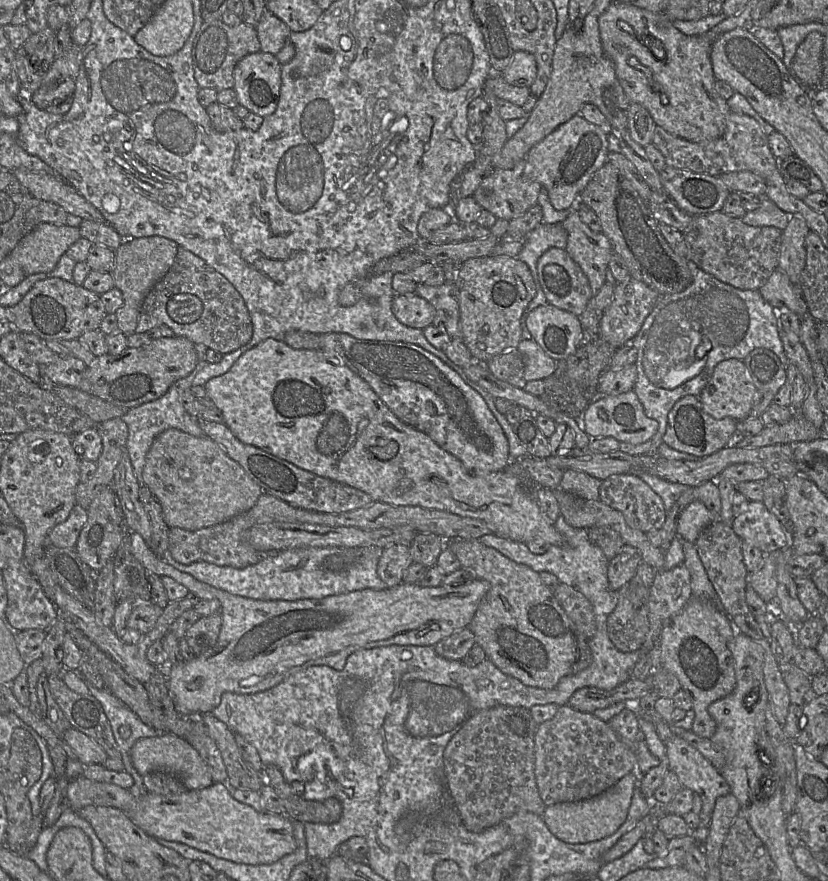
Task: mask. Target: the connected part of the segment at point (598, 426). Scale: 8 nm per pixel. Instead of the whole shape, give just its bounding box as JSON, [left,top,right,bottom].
[582,390,659,445]

